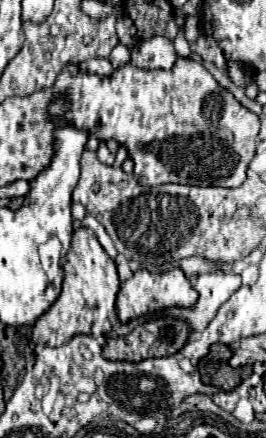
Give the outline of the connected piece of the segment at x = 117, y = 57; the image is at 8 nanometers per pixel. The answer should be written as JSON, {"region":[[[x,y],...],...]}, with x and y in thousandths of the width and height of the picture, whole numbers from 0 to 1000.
{"region":[[[447,98],[447,103],[417,116],[410,139],[417,139],[417,148],[425,148],[432,158],[440,158],[440,153],[455,153],[455,148],[477,148],[477,144],[492,139],[492,112]]]}

